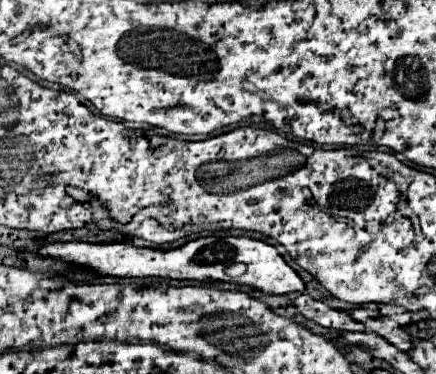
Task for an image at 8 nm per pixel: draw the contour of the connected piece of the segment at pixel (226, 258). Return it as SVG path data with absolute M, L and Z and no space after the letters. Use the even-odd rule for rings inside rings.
M201 237L189 241L183 247L161 251L161 249L137 249L131 243L83 243L83 241L69 241L69 243L49 243L37 251L41 257L55 257L63 259L67 265L85 267L95 271L97 275L105 277L167 277L167 279L195 279L195 281L233 281L239 285L255 287L263 293L283 295L291 291L305 291L301 277L283 261L273 245L251 237ZM233 261L245 263L247 271L241 277L227 277L225 269Z

